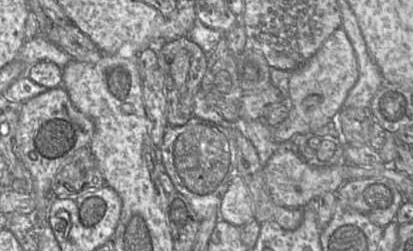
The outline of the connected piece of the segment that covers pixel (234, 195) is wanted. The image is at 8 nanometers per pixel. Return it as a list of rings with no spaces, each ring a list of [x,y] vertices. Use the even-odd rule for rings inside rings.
[[[240,176],[235,177],[223,196],[220,215],[224,221],[242,227],[255,220],[251,196]]]

